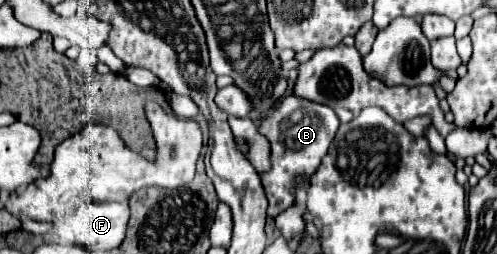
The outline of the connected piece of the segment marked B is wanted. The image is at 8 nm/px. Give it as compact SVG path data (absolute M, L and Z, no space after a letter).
M283 96L283 100L255 124L259 134L265 136L271 146L271 170L259 176L269 200L267 216L277 216L295 204L295 192L299 186L297 176L305 176L305 180L309 180L319 168L339 128L339 118L331 108L325 108L321 104L297 100L297 96Z

